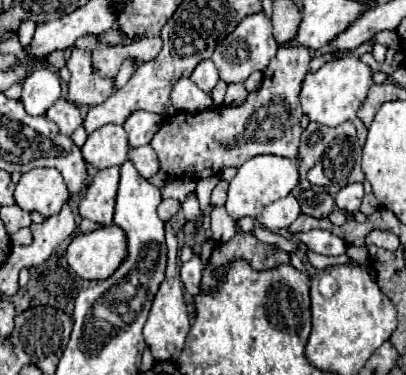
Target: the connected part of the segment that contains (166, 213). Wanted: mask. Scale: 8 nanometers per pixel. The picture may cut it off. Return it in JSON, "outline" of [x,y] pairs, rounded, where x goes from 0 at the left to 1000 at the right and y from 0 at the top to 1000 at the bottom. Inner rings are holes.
{"outline":[[[404,531],[394,541],[394,552],[389,552],[389,573],[394,573],[399,589],[414,589],[438,557],[443,557],[443,536],[433,536],[433,531]]]}

